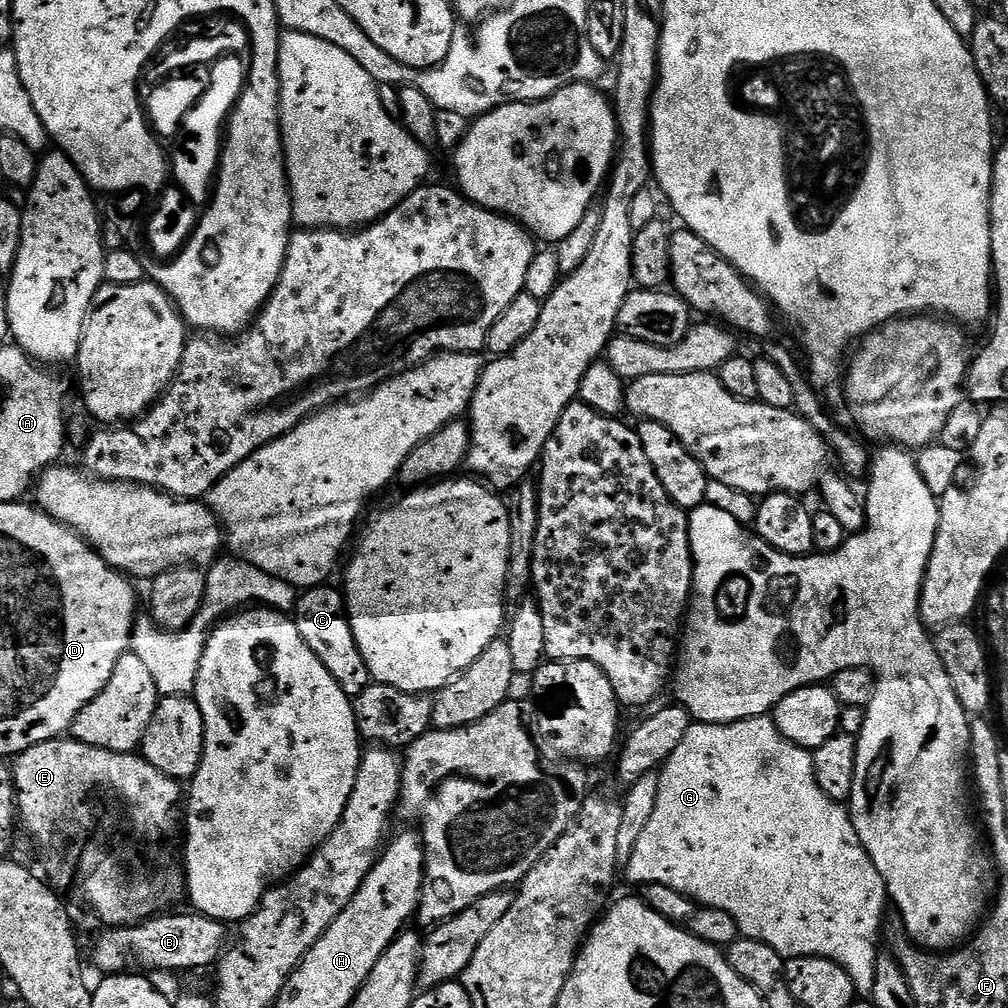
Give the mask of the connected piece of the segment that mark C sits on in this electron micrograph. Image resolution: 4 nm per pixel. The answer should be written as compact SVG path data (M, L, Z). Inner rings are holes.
M333 586L303 589L296 597L294 619L298 626L298 634L318 654L318 662L330 670L330 674L342 686L342 690L350 698L358 697L373 683L370 670L358 650L358 642L354 638L354 630L348 621L348 606L346 596Z

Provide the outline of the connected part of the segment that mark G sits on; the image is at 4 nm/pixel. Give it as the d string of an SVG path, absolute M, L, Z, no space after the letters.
M771 715L752 716L749 720L739 720L733 724L702 724L693 723L692 728L686 734L686 738L682 740L682 746L678 746L678 750L674 750L674 754L659 769L660 785L658 786L658 802L654 806L654 814L650 814L650 822L646 822L646 830L642 832L642 838L638 840L632 857L628 861L628 876L634 883L639 886L647 886L649 884L661 884L662 886L674 886L674 890L678 890L682 894L686 894L690 899L696 901L697 905L705 908L713 908L714 910L726 910L726 914L730 914L730 918L734 918L734 922L738 922L741 937L757 940L758 942L766 942L766 946L770 946L774 950L778 950L778 954L785 958L794 956L817 956L818 958L826 958L832 960L836 964L841 964L846 970L846 974L850 974L850 978L856 987L856 995L860 998L871 997L874 990L874 974L876 973L876 958L878 949L876 943L880 940L880 923L884 920L884 907L889 907L890 897L888 894L888 886L884 883L882 874L878 874L878 870L874 866L874 862L870 858L870 854L862 846L862 842L858 838L858 834L852 825L852 817L849 809L843 803L834 801L822 790L822 786L818 786L818 782L814 778L814 762L812 761L812 752L807 748L800 748L794 742L790 742L778 730L775 719Z

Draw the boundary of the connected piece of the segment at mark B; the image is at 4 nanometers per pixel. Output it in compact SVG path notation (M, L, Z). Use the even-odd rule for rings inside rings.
M187 911L177 916L157 914L150 920L141 920L139 924L130 924L126 928L104 930L92 948L92 960L97 970L100 974L124 974L140 963L149 964L160 972L192 972L195 968L208 968L212 963L213 967L229 947L229 925L223 920Z

